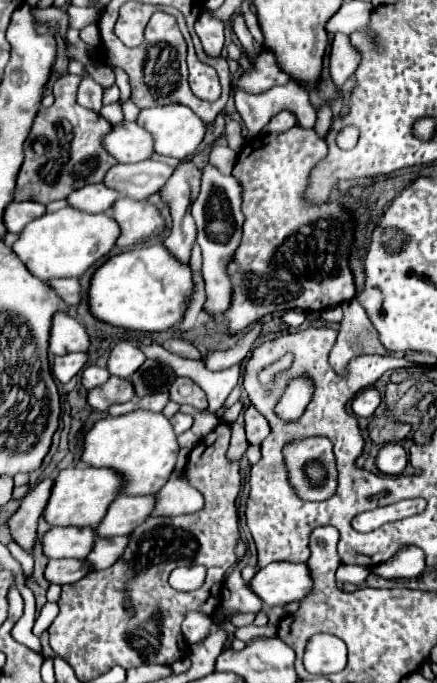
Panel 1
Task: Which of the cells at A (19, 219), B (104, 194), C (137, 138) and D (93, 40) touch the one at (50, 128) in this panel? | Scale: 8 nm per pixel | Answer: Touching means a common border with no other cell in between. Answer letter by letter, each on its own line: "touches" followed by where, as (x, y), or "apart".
A: touches (31, 201)
B: touches (83, 187)
C: touches (105, 148)
D: apart

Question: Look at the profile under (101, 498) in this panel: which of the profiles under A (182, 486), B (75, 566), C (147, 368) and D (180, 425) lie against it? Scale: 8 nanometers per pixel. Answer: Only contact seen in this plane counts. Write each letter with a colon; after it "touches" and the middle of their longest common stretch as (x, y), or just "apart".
A: apart
B: apart
C: apart
D: apart

